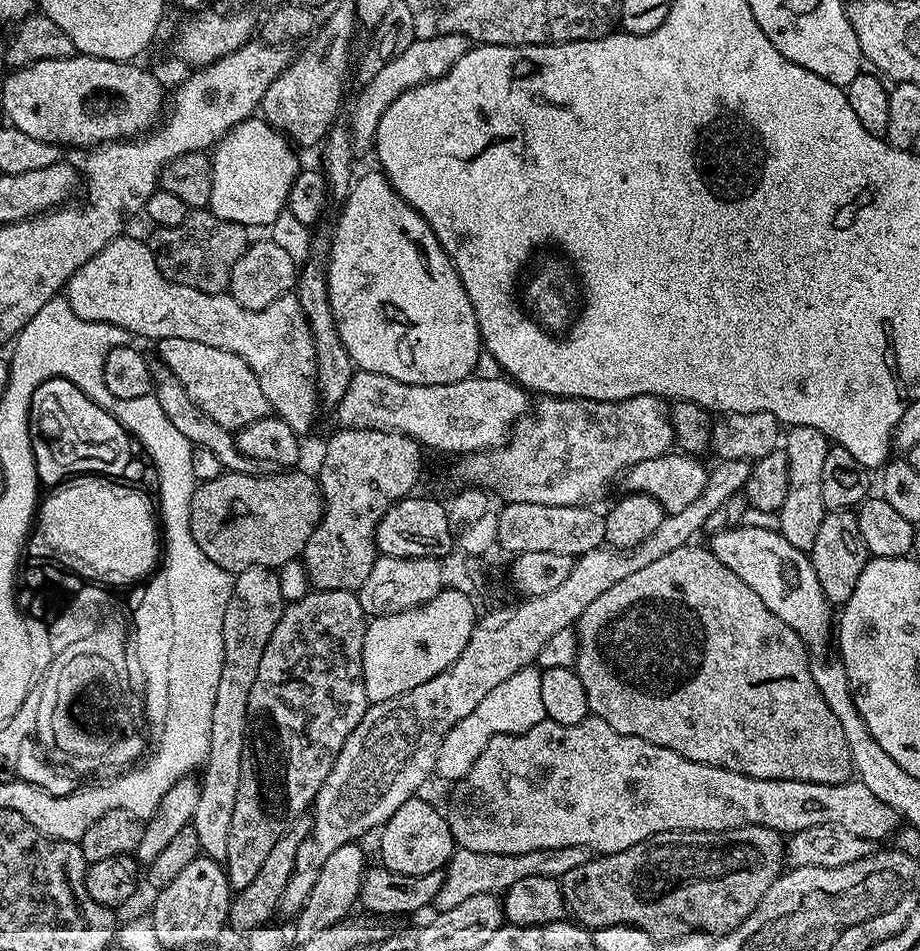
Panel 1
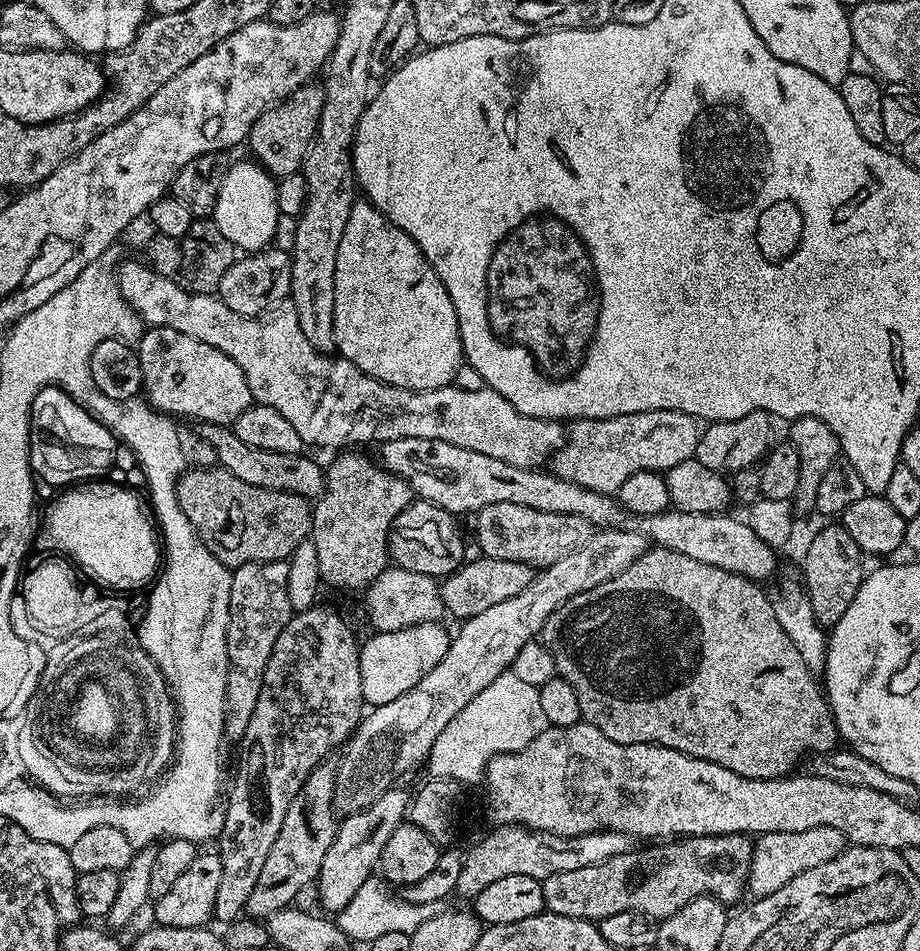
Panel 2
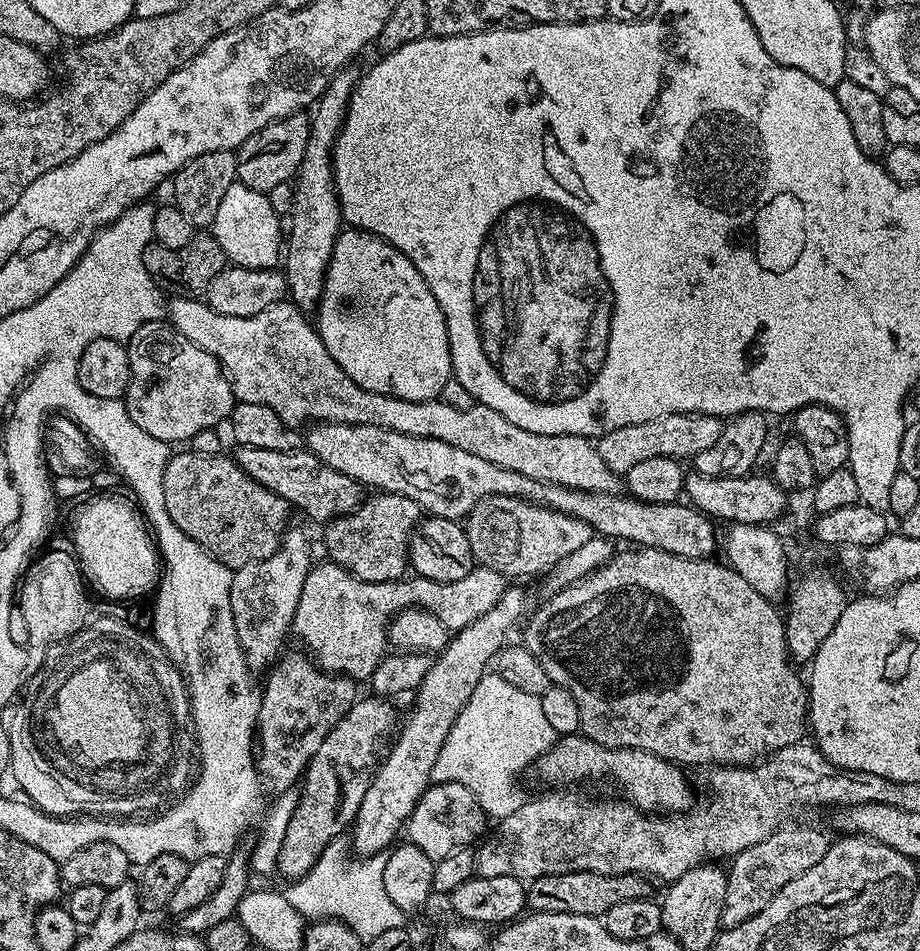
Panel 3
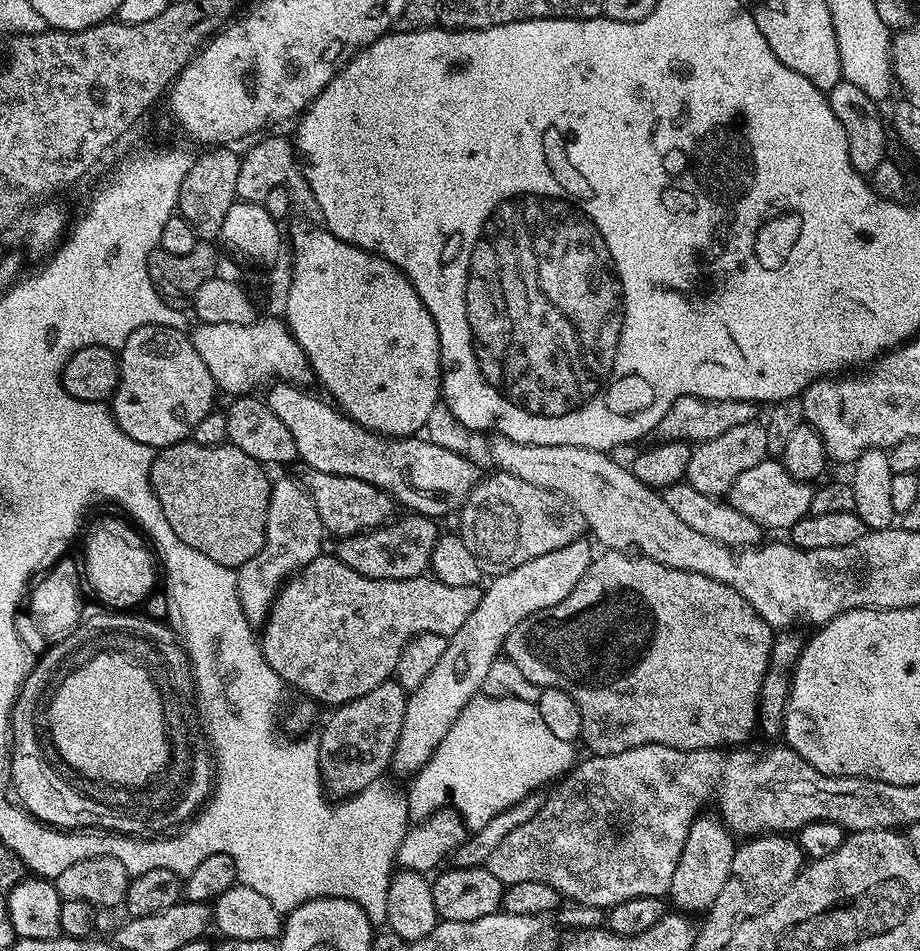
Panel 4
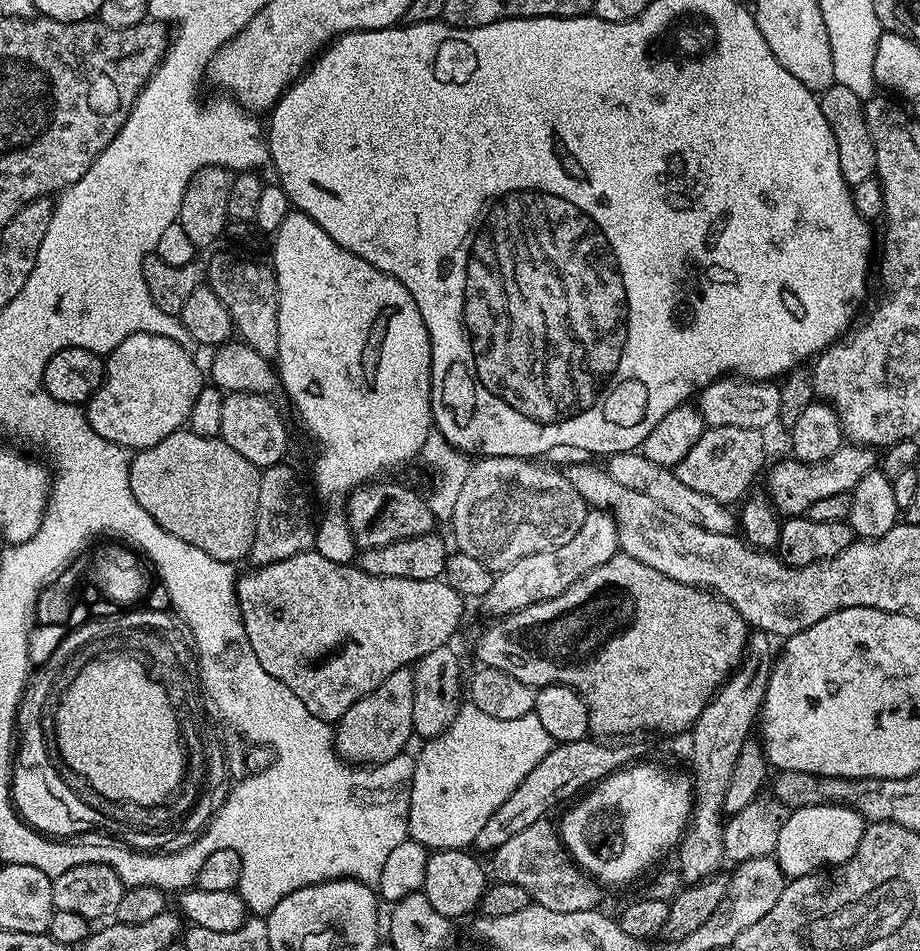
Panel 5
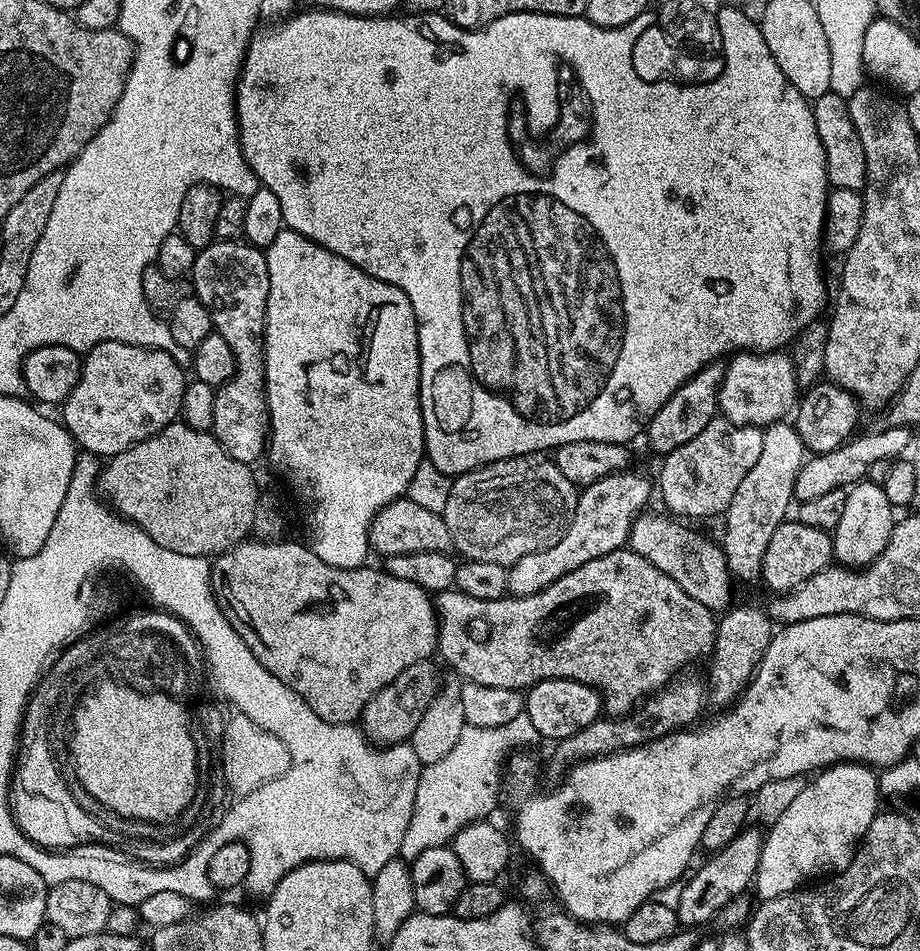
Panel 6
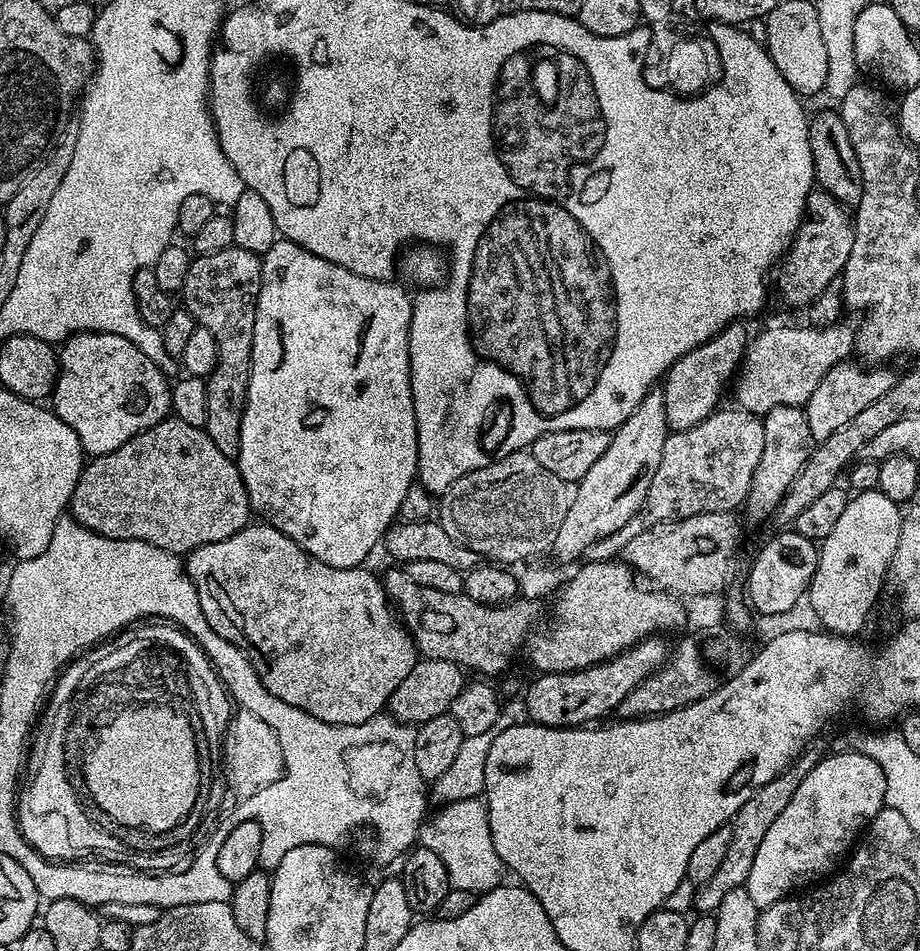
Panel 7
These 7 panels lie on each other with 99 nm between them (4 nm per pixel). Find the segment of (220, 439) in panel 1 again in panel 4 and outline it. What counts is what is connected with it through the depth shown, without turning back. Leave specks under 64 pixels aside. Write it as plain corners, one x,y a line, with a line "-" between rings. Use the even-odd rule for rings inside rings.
311,470
305,473
302,483
314,498
314,506
318,506
318,518
322,518
325,533
332,535
333,532
336,538
356,536
360,532
370,531
371,528
380,528
393,519
394,501
378,486
370,486
370,482
362,482
362,478
322,474

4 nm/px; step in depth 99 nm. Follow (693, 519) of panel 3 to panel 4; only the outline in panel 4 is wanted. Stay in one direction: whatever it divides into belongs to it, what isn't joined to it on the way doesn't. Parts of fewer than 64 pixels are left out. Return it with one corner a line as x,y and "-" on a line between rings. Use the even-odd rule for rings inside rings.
272,382
267,385
266,399
270,410
278,414
278,418
290,430
294,437
296,455
308,463
307,467
314,472
322,474
338,474
350,478
362,478
362,482
370,482
370,486
378,486
387,492
397,505
405,504
405,509
421,516
441,518
447,512
459,513
468,501
468,495
475,490
478,483
476,464
465,453
446,450
446,446
434,446
427,438
415,436
391,437
383,432
372,432
361,424
355,424
349,416
337,410
327,399
319,400
311,396
308,390
295,384

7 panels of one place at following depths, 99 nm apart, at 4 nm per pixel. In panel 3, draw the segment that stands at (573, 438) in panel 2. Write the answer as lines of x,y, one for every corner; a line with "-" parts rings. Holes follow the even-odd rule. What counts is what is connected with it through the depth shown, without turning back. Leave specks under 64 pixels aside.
679,412
654,418
654,422
642,422
622,426
622,430
610,430
606,435
599,437
596,449
602,462
606,462
612,472
627,474
637,462
642,462
645,458
673,456
681,462
691,461
698,454
702,454
702,450
707,450
709,446
714,446
714,442
718,442
721,427
722,420
719,416

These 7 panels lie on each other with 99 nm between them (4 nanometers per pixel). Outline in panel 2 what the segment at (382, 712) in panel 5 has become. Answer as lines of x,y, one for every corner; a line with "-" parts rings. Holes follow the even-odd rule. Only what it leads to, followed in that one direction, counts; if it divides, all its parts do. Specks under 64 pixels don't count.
332,762
320,764
306,778
302,790
294,794
294,802
286,810
286,818
282,822
282,830
278,830
278,838
274,838
274,847
262,866
258,883
246,901
245,913
259,921
267,921
268,917
284,908
297,903
296,895
304,887
315,885
316,878
322,870
322,858
326,858
326,850
330,850
330,842
334,842
338,827
336,802
336,770

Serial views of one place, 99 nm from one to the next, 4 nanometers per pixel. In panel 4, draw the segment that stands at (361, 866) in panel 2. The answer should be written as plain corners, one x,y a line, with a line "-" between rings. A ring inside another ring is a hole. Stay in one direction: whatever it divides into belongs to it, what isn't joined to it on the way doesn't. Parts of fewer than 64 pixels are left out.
581,538
570,542
570,546
562,546
562,550
550,550
550,554
542,554
542,558
530,558
530,562
522,562
522,566
514,566
514,570
506,570
506,574
491,577
487,581
488,589
485,587
481,591
474,614
470,614
470,618
466,618
463,626
448,637
446,650
442,653
442,658
438,658
434,670
426,674
426,682
422,682
418,690
408,693
406,718
402,718
402,734
398,734
398,746
394,750
390,765
393,773
396,771
400,776
411,778
422,766
426,766
442,738
446,738
450,726
458,722
458,714
466,710
466,706
475,696
481,695
486,674
490,674
490,666
494,666
496,659
502,655
510,630
514,630
518,622
530,618
538,610
558,606
558,602
562,602
562,598
566,598
566,594
570,594
570,590
574,590
574,586
582,582
594,559
593,545
591,543
588,545
586,541
587,539

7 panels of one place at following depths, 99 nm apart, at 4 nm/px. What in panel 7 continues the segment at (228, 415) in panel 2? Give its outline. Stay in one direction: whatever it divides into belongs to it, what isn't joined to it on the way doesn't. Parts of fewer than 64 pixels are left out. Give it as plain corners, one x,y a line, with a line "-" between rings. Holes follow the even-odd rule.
78,332
59,345
60,373
50,407
74,434
89,457
110,454
130,438
169,419
172,389
167,376
124,336
105,332

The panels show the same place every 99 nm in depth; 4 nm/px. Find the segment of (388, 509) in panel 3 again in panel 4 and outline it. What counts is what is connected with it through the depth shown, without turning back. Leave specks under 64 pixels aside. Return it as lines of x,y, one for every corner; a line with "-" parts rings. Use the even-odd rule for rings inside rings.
419,514
404,515
408,516
402,517
401,520
399,518
393,519
380,528
371,528
370,531
360,532
356,536
343,537
337,543
340,545
334,548
335,555
340,557
343,564
350,566
350,570
375,580
405,580
406,578
418,578
425,575
432,563
434,546
442,535
441,529
436,529
437,521
433,517
421,516

